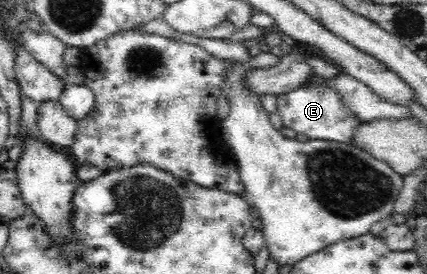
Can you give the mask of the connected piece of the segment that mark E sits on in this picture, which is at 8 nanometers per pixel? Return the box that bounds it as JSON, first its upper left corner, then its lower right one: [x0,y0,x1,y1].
[276,85,361,143]

